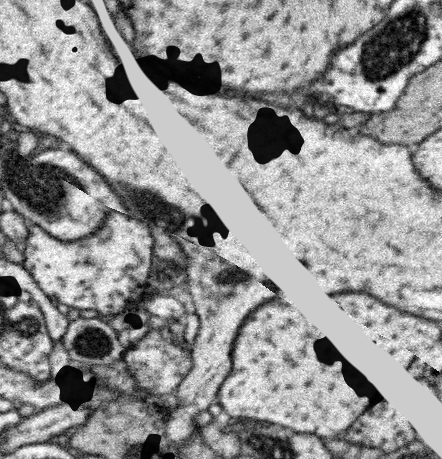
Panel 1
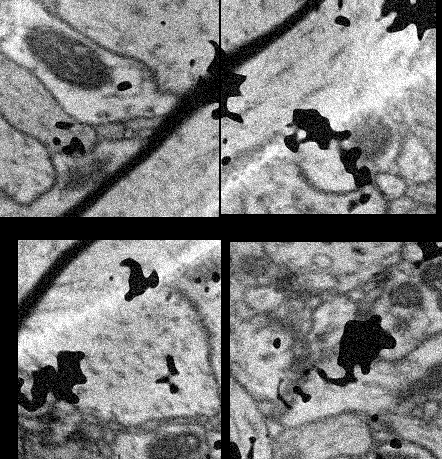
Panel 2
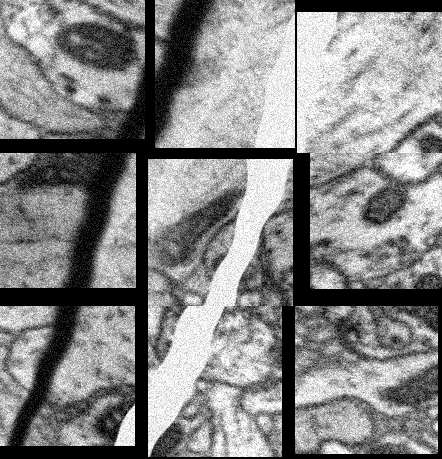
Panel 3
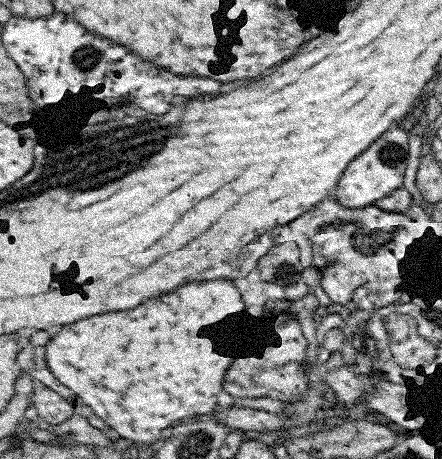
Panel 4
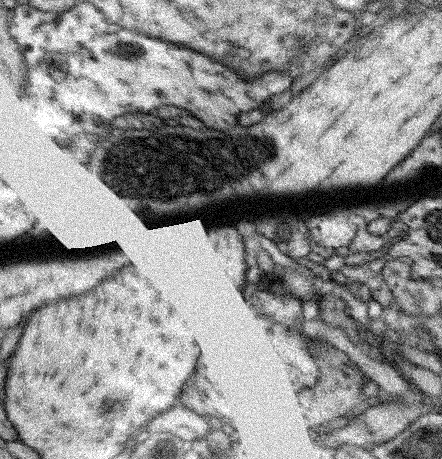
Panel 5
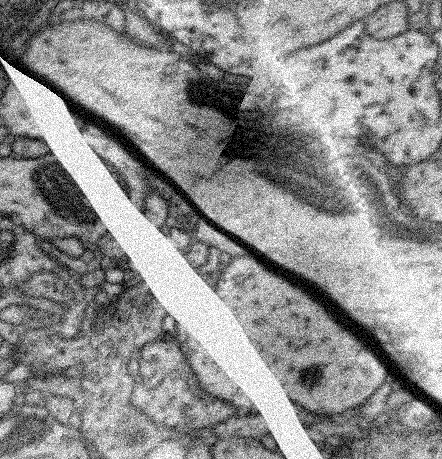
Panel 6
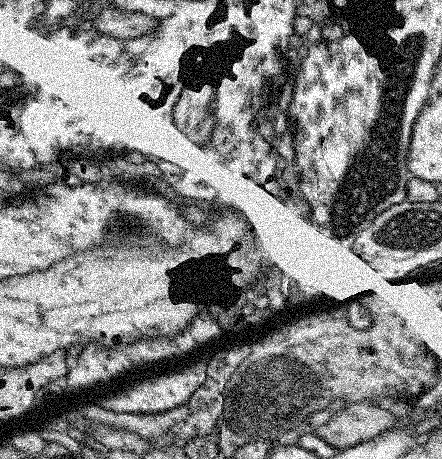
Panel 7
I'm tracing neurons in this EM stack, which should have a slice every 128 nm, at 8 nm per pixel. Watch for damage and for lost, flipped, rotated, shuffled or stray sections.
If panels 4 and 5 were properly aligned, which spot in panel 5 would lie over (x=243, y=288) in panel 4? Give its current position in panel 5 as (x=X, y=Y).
(x=237, y=244)

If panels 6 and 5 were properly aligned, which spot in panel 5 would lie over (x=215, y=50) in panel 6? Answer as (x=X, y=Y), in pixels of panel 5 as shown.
(x=256, y=95)

